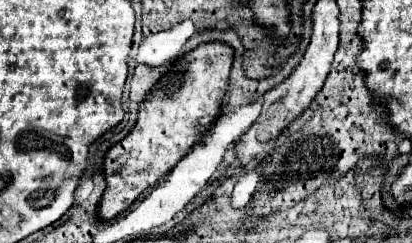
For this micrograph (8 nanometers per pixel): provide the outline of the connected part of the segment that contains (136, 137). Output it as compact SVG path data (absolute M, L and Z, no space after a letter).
M205 42L195 50L183 54L155 84L153 90L147 92L145 100L139 104L139 114L133 130L115 146L111 146L103 158L103 174L107 188L97 206L97 220L107 222L127 210L147 188L155 186L161 178L169 174L169 170L191 150L191 146L205 134L205 130L215 122L219 110L223 106L223 98L229 90L229 72L233 66L233 48L225 42Z

